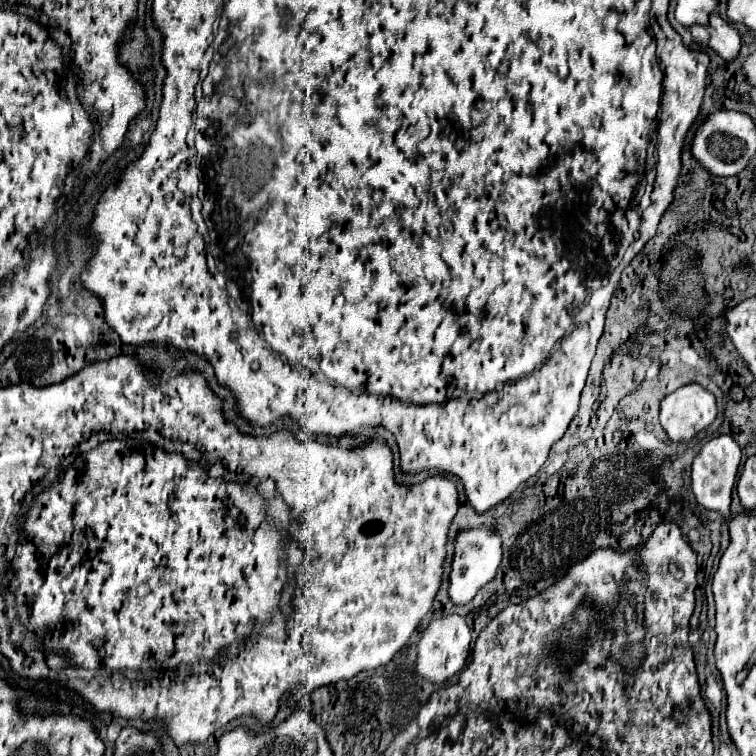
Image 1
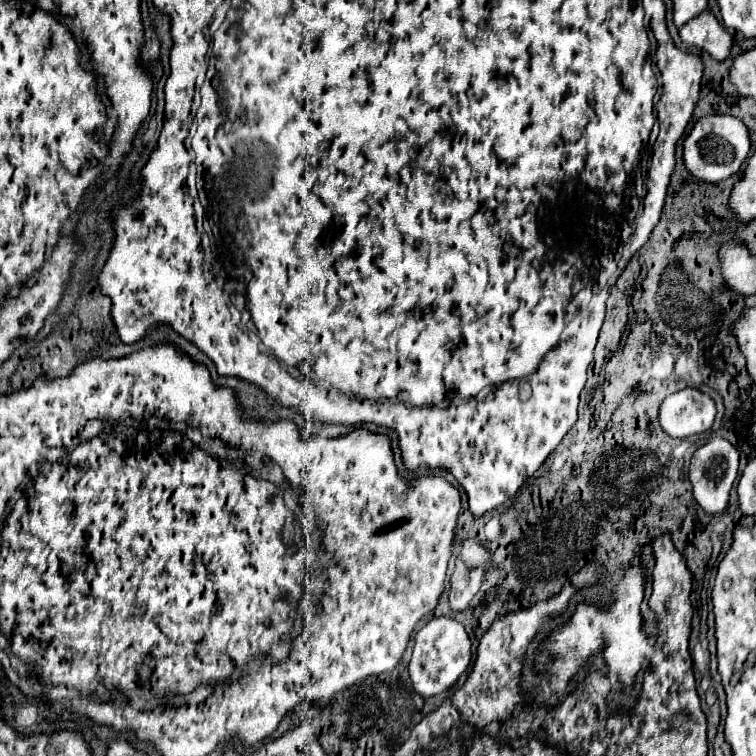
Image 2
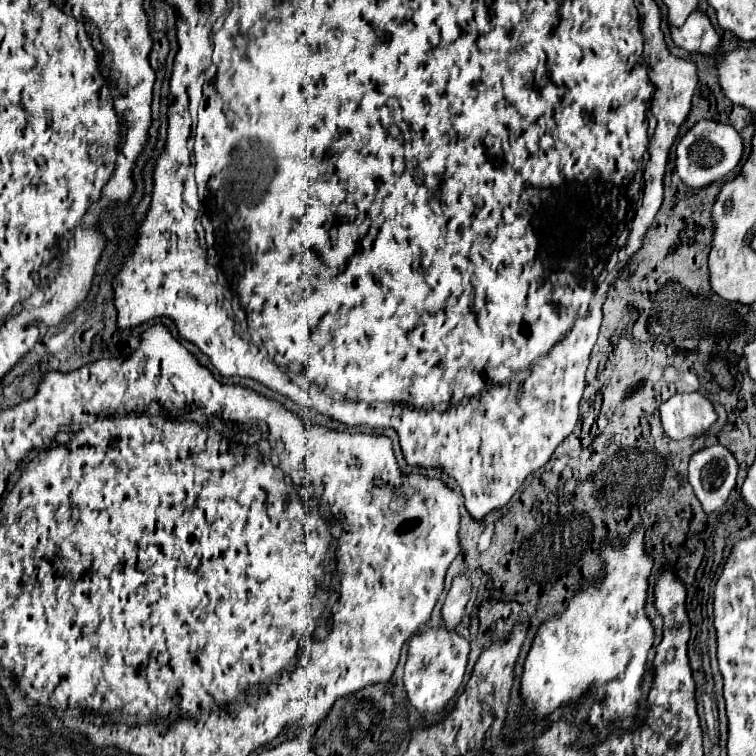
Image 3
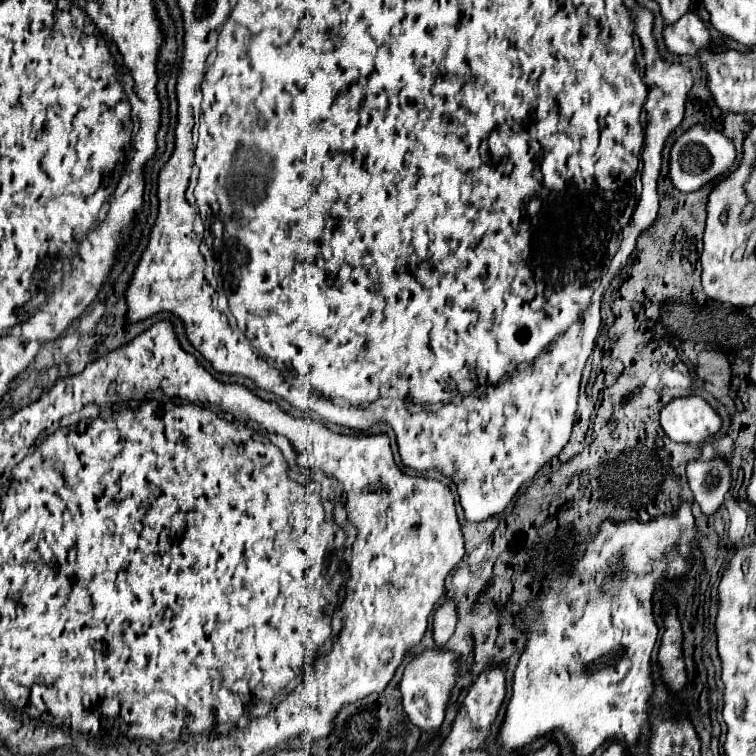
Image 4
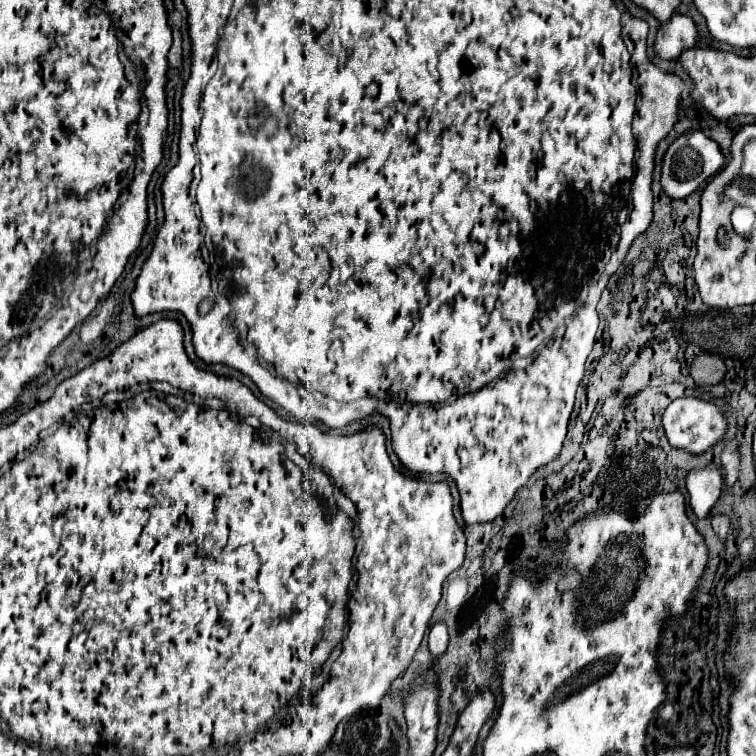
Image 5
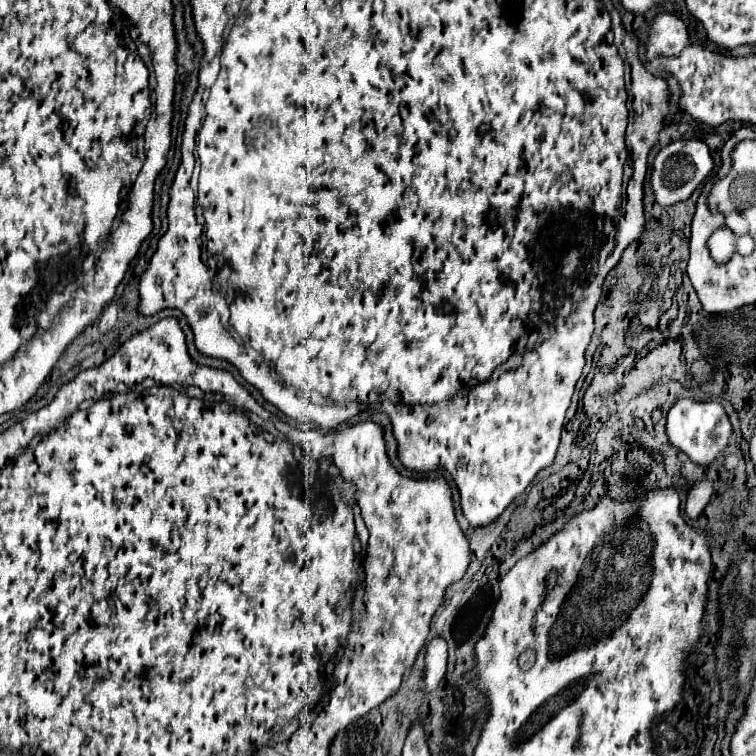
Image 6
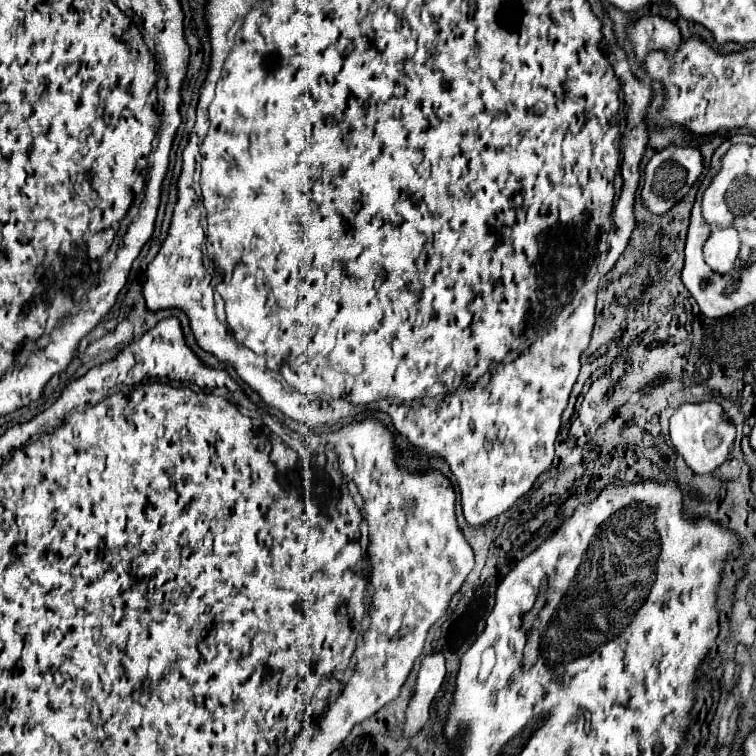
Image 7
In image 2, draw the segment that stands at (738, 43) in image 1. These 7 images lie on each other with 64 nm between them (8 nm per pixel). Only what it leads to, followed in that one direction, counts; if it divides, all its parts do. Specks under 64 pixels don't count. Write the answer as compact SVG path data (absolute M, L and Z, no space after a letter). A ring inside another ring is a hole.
M708 10L698 18L692 18L688 24L684 24L680 28L680 36L684 44L702 48L710 52L710 56L716 60L726 60L734 44L732 34Z

